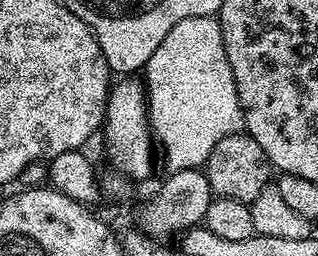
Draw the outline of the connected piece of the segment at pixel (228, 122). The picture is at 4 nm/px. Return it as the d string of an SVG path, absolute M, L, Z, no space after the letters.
M217 16L183 18L176 26L171 26L171 34L159 42L159 50L155 50L145 63L143 83L149 101L149 127L153 129L153 139L159 145L160 155L161 152L165 155L169 172L201 168L208 162L211 150L215 150L223 138L245 127L239 94L235 90L235 74L231 74L231 62L227 62L223 30Z

